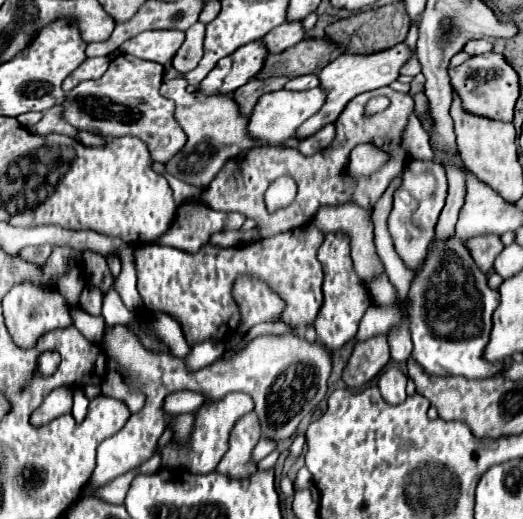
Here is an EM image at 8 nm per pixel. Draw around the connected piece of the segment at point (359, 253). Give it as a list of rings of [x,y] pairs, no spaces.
[[[348,201],[344,205],[322,205],[318,213],[310,221],[316,225],[324,235],[328,233],[344,233],[350,237],[350,255],[354,261],[354,271],[360,279],[372,279],[380,273],[382,263],[378,259],[374,245],[374,225],[371,218],[371,212],[363,211],[354,201]]]

